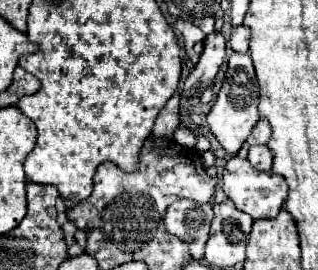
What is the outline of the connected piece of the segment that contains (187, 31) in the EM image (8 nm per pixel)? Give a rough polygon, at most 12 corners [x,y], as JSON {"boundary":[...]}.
{"boundary":[[178,18],[174,28],[183,36],[185,50],[195,64],[199,56],[193,46],[205,40],[205,34],[192,21]]}

